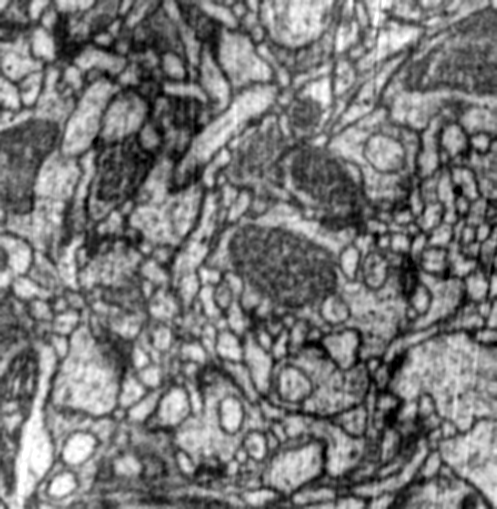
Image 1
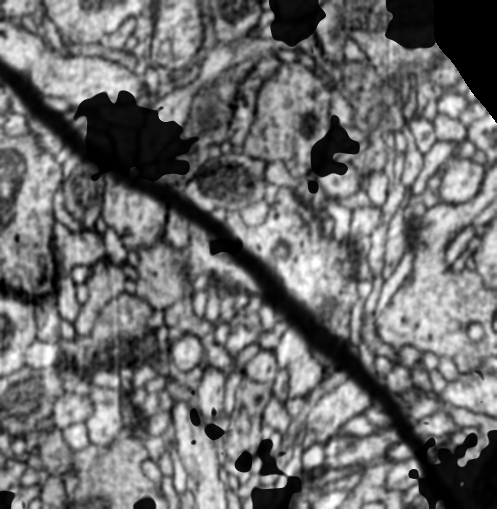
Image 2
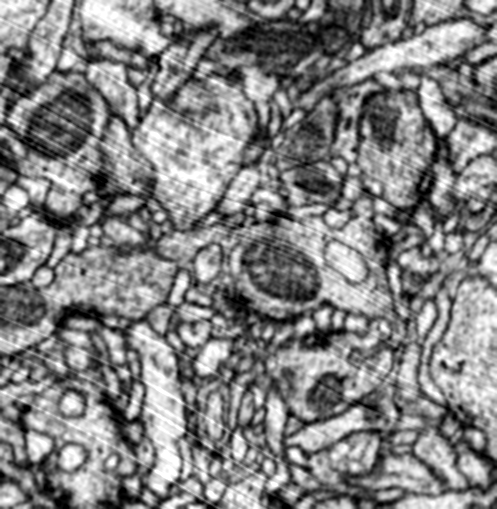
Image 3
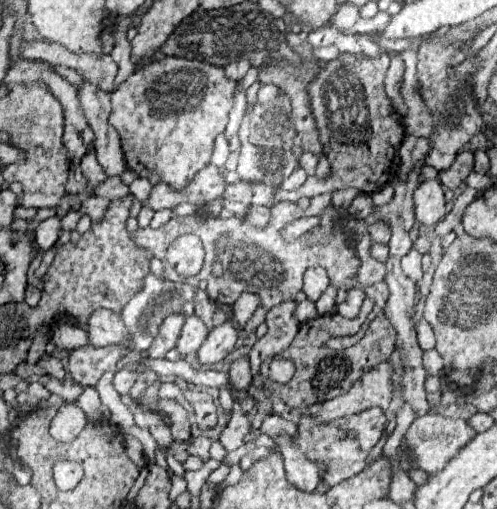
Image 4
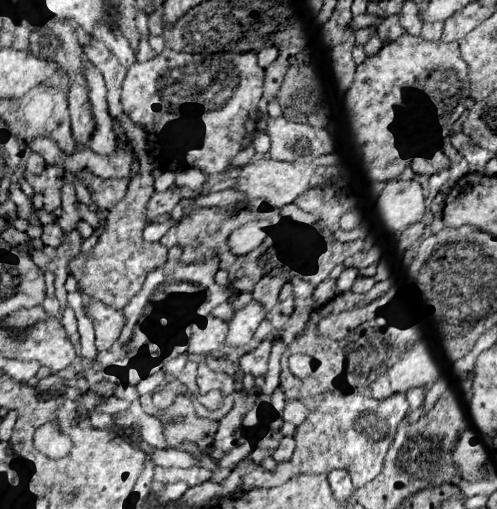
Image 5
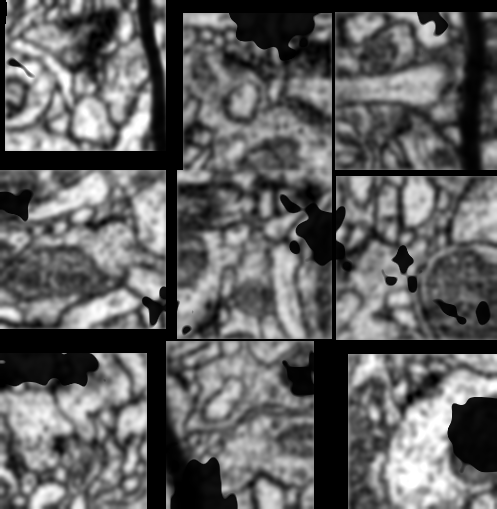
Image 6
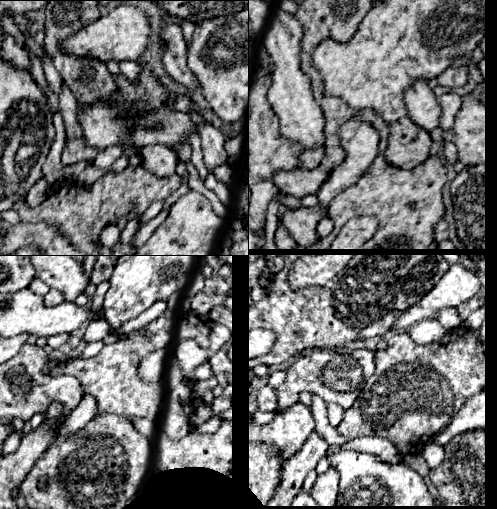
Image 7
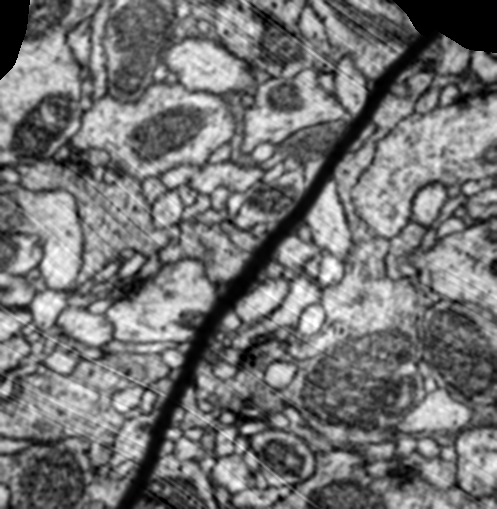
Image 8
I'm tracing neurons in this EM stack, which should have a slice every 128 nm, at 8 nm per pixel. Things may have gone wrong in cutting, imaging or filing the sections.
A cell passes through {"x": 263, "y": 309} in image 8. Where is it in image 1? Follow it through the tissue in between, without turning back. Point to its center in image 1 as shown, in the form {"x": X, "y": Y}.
{"x": 174, "y": 407}

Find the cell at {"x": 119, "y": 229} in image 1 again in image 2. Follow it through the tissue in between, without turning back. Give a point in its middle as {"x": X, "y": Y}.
{"x": 66, "y": 248}

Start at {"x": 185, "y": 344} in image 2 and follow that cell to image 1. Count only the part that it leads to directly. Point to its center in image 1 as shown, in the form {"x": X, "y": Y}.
{"x": 163, "y": 338}

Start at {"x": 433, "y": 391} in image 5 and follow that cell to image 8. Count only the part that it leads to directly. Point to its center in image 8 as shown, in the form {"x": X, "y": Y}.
{"x": 429, "y": 447}

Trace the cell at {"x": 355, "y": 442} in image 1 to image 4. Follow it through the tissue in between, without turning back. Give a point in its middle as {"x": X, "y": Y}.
{"x": 434, "y": 440}

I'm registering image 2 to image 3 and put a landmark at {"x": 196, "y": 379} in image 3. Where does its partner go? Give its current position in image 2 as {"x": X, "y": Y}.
{"x": 213, "y": 396}

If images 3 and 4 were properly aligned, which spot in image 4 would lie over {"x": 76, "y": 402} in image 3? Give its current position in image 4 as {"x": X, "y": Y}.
{"x": 67, "y": 421}

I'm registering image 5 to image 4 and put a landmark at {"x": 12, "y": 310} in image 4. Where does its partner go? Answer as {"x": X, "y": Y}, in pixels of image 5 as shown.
{"x": 31, "y": 312}

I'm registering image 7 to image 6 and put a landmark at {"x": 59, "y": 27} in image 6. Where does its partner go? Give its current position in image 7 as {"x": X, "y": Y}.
{"x": 60, "y": 207}

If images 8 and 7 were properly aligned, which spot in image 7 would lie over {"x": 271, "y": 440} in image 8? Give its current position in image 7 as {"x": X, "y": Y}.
{"x": 325, "y": 362}

